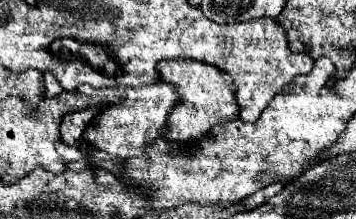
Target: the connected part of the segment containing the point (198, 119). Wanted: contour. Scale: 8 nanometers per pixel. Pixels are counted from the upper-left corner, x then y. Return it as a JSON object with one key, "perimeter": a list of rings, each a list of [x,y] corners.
{"perimeter":[[[169,59],[159,61],[157,65],[159,81],[165,81],[177,87],[179,101],[173,107],[173,113],[165,121],[165,139],[169,141],[187,141],[205,137],[213,127],[233,121],[239,113],[239,105],[235,101],[235,87],[229,77],[225,77],[213,65],[193,61],[193,59]]]}

